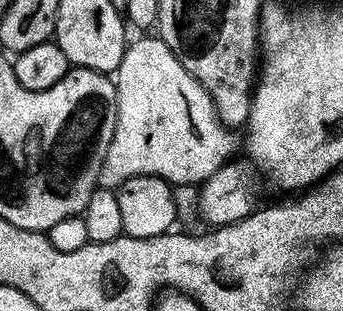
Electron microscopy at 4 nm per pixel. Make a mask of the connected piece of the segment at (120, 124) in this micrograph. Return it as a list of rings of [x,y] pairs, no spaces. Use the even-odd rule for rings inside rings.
[[[150,34],[143,36],[146,36],[143,40],[131,39],[127,43],[124,58],[113,77],[114,88],[118,92],[118,117],[108,154],[104,158],[101,187],[117,190],[125,180],[134,176],[158,176],[161,180],[168,181],[171,186],[201,185],[231,159],[231,133],[218,123],[218,116],[214,113],[214,101],[200,86],[200,82],[196,82],[196,78],[192,78],[192,74],[184,70],[174,51],[161,38],[153,35],[150,37]]]

